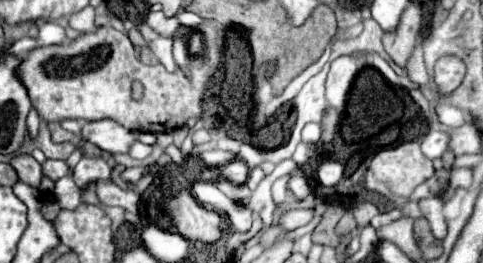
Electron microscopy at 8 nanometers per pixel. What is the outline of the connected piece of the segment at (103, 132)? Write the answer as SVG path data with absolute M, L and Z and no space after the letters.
M98 119L98 121L84 123L80 137L82 141L96 145L110 155L118 155L118 153L128 153L132 141L138 139L138 131L134 131L134 137L132 137L132 131L124 129L116 121Z

